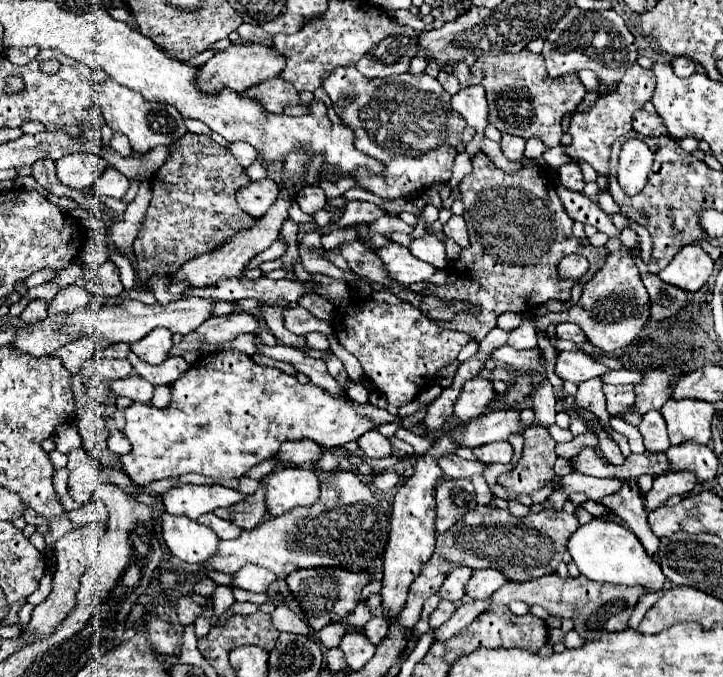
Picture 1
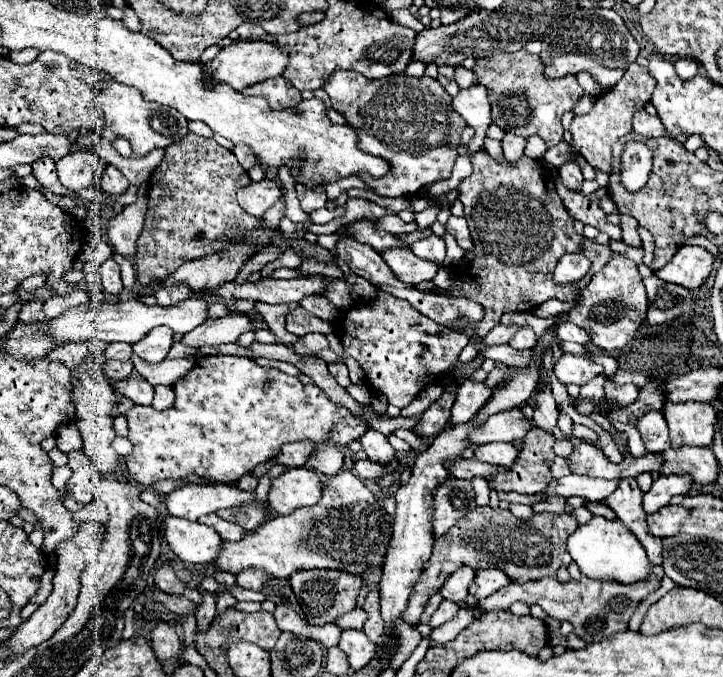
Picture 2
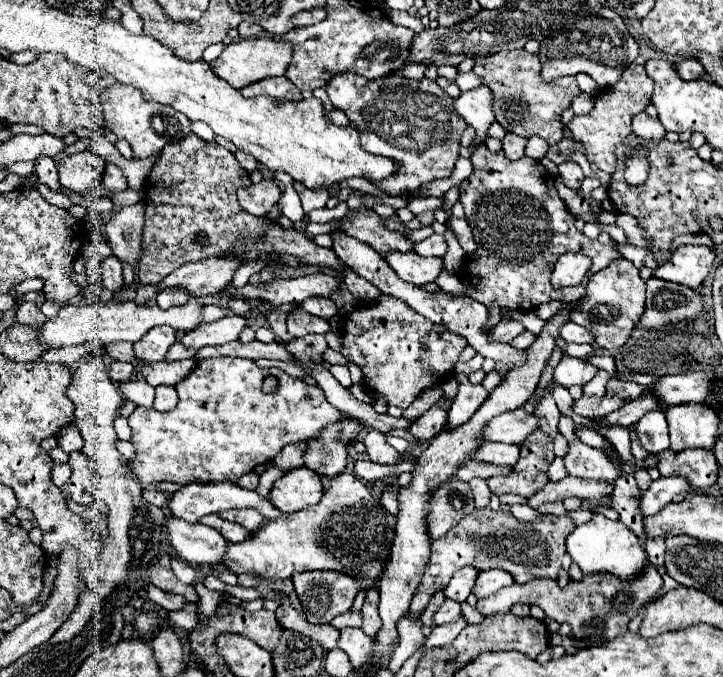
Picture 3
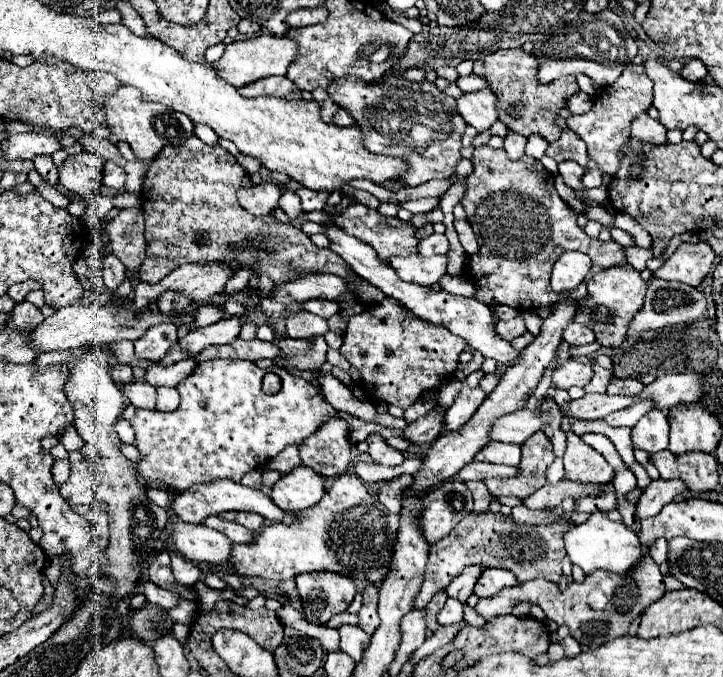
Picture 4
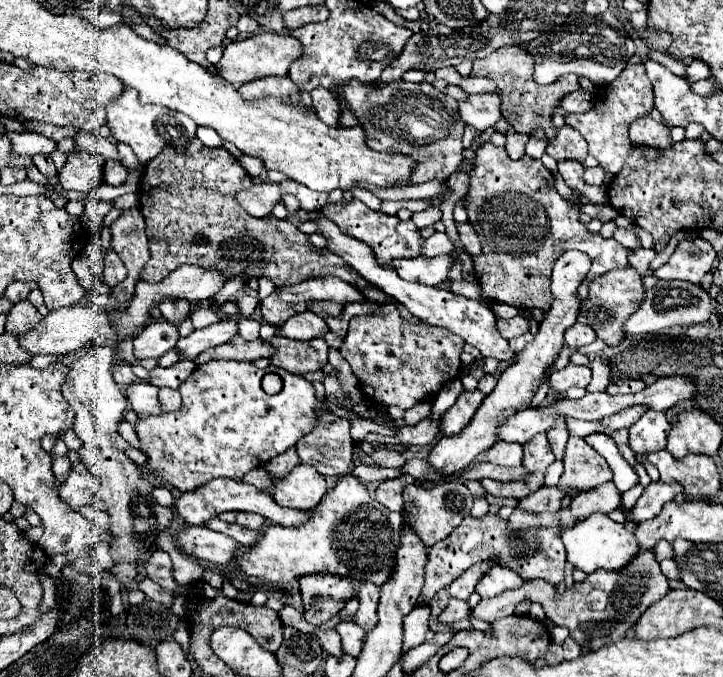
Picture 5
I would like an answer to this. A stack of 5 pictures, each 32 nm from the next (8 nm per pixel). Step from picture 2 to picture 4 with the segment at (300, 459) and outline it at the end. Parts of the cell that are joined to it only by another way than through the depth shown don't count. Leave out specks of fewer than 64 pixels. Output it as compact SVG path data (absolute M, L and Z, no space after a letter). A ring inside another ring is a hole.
M288 446L276 458L272 458L268 462L268 468L278 470L280 474L288 474L292 468L296 468L300 464L302 464L302 460L300 460L300 454L298 454L298 446Z

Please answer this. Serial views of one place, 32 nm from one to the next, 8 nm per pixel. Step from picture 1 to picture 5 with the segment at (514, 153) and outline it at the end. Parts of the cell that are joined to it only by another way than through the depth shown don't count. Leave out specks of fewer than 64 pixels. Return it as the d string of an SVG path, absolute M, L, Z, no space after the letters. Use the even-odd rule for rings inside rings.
M510 132L508 136L506 136L506 152L508 152L508 156L512 158L512 160L520 160L522 156L524 156L524 146L526 146L526 142L528 142L528 136L524 136L524 134L516 134L516 132Z

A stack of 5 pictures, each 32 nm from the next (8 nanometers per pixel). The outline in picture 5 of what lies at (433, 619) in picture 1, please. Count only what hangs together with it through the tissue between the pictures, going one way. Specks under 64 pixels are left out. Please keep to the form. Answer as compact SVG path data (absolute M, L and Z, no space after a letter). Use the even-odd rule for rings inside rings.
M450 598L450 600L448 600L448 604L446 604L446 608L442 610L442 614L438 616L438 620L440 620L442 624L452 624L452 622L458 622L458 620L466 618L468 610L470 610L468 602L462 602L462 600Z

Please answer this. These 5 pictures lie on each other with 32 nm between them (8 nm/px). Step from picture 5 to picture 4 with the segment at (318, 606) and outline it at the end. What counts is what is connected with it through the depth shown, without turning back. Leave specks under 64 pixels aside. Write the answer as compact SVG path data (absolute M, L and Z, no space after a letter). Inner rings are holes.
M308 572L296 576L296 588L304 602L306 620L326 624L334 614L346 612L356 596L356 584L336 572Z

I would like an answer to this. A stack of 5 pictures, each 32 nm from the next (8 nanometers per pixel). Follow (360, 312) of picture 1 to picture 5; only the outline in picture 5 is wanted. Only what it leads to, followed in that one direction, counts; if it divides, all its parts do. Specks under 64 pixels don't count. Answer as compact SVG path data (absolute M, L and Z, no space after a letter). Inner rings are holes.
M384 302L374 314L350 320L340 354L350 362L366 400L378 406L394 404L408 410L416 402L426 400L426 396L434 396L446 382L458 376L464 344L460 336L454 336L446 328L404 320L392 302Z

